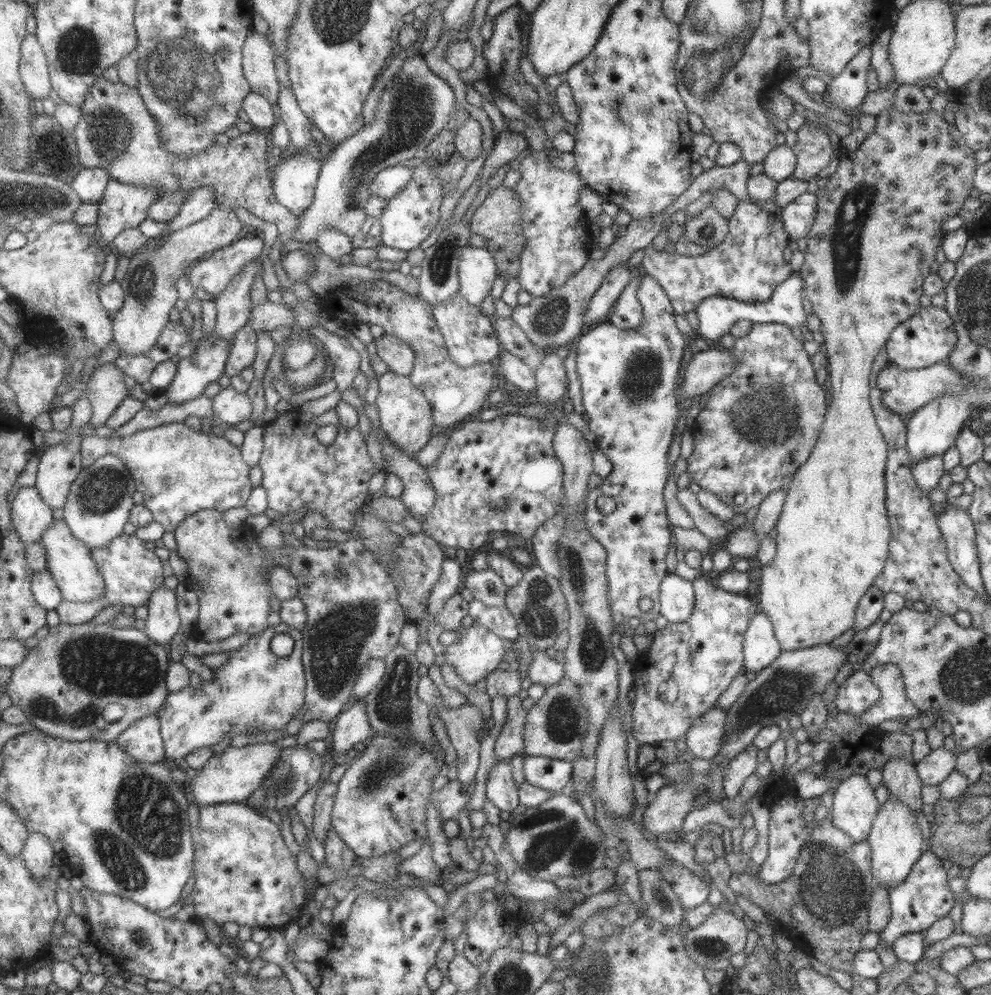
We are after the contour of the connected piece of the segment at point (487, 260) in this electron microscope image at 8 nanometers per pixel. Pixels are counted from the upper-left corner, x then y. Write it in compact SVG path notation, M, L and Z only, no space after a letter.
M473 245L460 250L458 260L458 293L474 307L490 294L496 279L496 264L491 253Z

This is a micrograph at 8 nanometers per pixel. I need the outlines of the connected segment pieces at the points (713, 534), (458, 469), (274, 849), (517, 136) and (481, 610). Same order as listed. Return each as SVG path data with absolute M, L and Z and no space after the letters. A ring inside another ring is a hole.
M685 488L684 490L676 490L676 497L685 512L693 519L694 528L697 529L697 532L706 536L712 544L726 540L729 532L723 528L723 521L701 507L695 499L695 493L691 493Z
M516 413L505 414L489 422L483 422L483 420L473 417L458 424L453 430L449 430L446 444L440 456L437 457L437 460L432 465L426 468L427 478L429 478L431 486L433 486L433 490L435 490L436 499L429 514L420 520L422 531L427 536L433 538L433 540L436 540L449 553L457 548L463 548L463 550L478 549L487 540L489 532L499 532L502 530L505 530L510 536L521 536L521 538L528 541L533 536L535 529L558 511L563 498L562 479L564 475L562 464L552 449L553 433L559 422L550 421L550 418L551 416L546 415L544 419L529 419L521 417ZM544 421L547 422L545 430L540 427L540 423Z
M223 803L200 805L199 828L195 831L195 884L192 890L194 919L210 918L219 926L235 922L251 929L263 927L284 927L297 919L301 908L305 908L305 880L297 872L291 850L281 842L277 824L247 803Z
M503 128L499 132L498 138L496 138L490 152L486 155L479 188L499 166L510 162L517 154L521 154L526 150L527 146L527 142L522 133L511 132Z
M472 599L468 602L466 614L469 614L473 624L499 635L499 638L513 642L519 636L515 618L504 604L485 606L482 602Z

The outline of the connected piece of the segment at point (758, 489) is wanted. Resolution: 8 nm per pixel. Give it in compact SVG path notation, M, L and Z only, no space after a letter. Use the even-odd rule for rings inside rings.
M776 322L763 324L755 323L751 325L751 330L747 332L747 335L734 338L733 346L730 349L724 349L718 342L714 344L713 348L715 348L715 350L725 350L725 352L729 352L729 354L733 356L735 369L707 392L709 398L707 402L705 402L705 405L699 410L694 421L694 426L690 429L693 440L692 453L685 461L680 463L680 467L687 471L691 481L697 483L700 489L715 494L721 502L730 506L734 513L744 514L746 510L749 510L749 508L759 505L767 494L775 490L786 490L789 487L789 483L791 483L795 471L797 471L799 466L802 466L802 464L809 458L813 445L817 442L817 437L819 436L821 427L825 421L829 398L828 396L825 396L825 390L821 388L821 385L816 382L816 372L813 371L810 357L803 349L802 342L799 342L799 340L796 340L793 337L793 334L791 334L791 330L787 325ZM739 493L744 494L747 500L746 504L735 505L735 503L733 503L733 496Z

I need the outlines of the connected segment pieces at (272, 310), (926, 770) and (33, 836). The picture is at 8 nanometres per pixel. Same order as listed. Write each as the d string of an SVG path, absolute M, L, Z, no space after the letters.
M266 299L266 302L252 310L249 324L256 333L269 333L282 326L294 329L292 326L294 324L294 314L290 309L288 301L271 303Z
M944 747L931 749L914 767L923 785L938 785L955 769L956 755Z
M30 833L22 856L31 875L43 881L51 872L49 869L53 867L53 858L57 856L57 853L53 851L53 843L43 834Z

